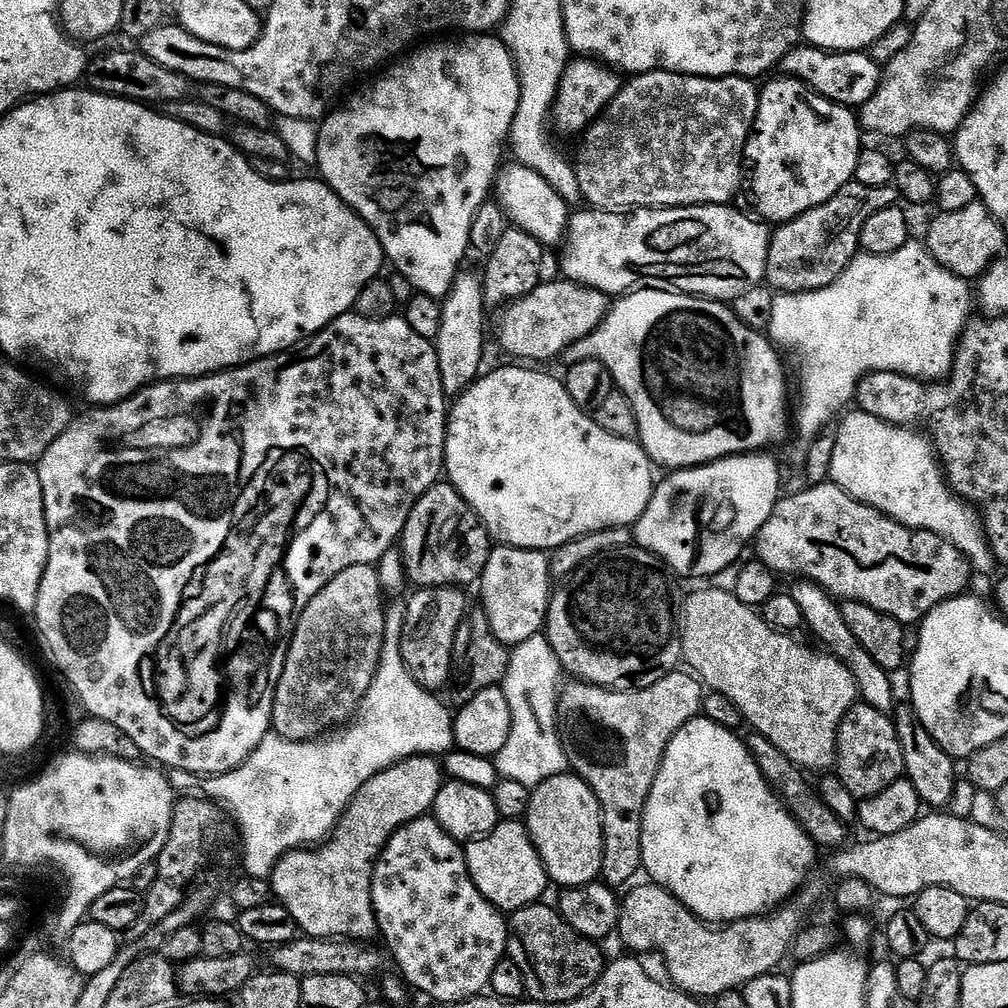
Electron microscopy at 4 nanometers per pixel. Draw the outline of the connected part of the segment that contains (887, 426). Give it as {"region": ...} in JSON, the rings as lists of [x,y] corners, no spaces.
{"region":[[[852,411],[839,421],[840,429],[835,429],[834,432],[836,441],[834,442],[834,462],[830,462],[831,483],[838,485],[846,495],[860,504],[878,510],[882,515],[904,524],[907,528],[938,534],[943,540],[953,544],[968,559],[973,573],[980,575],[981,572],[982,575],[988,576],[998,568],[997,558],[988,547],[981,521],[973,513],[972,517],[967,512],[969,509],[954,497],[933,445],[923,435],[920,437],[914,433],[917,431],[907,430],[869,412]]]}

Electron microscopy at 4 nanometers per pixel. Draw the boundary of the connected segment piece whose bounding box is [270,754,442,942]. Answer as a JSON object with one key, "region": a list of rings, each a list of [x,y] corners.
{"region":[[[431,755],[411,756],[408,760],[401,760],[392,765],[391,768],[385,768],[379,772],[377,776],[371,776],[360,789],[356,791],[356,795],[348,803],[344,809],[344,815],[336,821],[336,827],[332,829],[330,838],[325,839],[319,846],[313,847],[311,850],[297,850],[295,852],[287,852],[279,862],[276,863],[276,869],[270,877],[270,892],[279,904],[284,907],[287,912],[294,918],[297,929],[305,937],[313,940],[335,940],[337,942],[368,942],[373,935],[377,935],[376,911],[372,905],[372,875],[376,869],[376,862],[380,859],[380,855],[384,852],[384,848],[388,845],[388,840],[402,827],[403,824],[409,824],[412,820],[419,820],[421,816],[427,816],[432,811],[432,803],[438,794],[442,777],[440,777],[439,759],[433,758]]]}

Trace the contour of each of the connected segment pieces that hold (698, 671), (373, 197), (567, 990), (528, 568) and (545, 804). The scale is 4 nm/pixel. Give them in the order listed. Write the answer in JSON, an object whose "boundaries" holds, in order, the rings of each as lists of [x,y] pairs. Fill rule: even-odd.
{"boundaries":[[[[704,588],[685,602],[684,625],[679,625],[678,640],[679,636],[684,660],[696,679],[705,689],[713,688],[718,695],[725,696],[748,719],[757,737],[770,741],[801,769],[828,770],[835,765],[836,732],[844,715],[858,700],[856,679],[841,660],[824,650],[815,652],[791,635],[775,632],[757,609],[748,608],[735,591],[727,592],[724,588]]],[[[464,34],[459,38],[441,40],[444,40],[441,44],[432,44],[429,48],[417,47],[415,51],[408,54],[413,56],[405,55],[403,57],[405,60],[401,64],[393,63],[387,69],[389,72],[369,92],[346,101],[344,108],[338,109],[337,112],[329,111],[323,117],[324,125],[321,123],[316,133],[318,146],[315,162],[315,167],[320,168],[319,179],[330,185],[338,194],[338,198],[342,198],[357,216],[361,216],[376,231],[376,237],[380,240],[385,257],[390,264],[393,264],[416,287],[417,293],[435,298],[444,298],[451,293],[448,291],[456,280],[456,271],[459,270],[464,255],[469,255],[468,239],[472,219],[489,199],[488,191],[490,193],[493,191],[496,177],[501,171],[500,155],[506,152],[506,145],[512,134],[514,114],[518,114],[518,98],[520,97],[520,79],[516,73],[516,64],[512,61],[512,55],[508,53],[508,48],[499,35]]],[[[537,902],[529,908],[520,908],[511,913],[508,930],[507,955],[516,963],[518,970],[522,970],[529,1001],[567,1006],[572,1000],[587,996],[604,975],[606,959],[600,953],[601,945],[585,936],[577,936],[555,907],[547,908],[544,902]]],[[[496,546],[489,551],[478,589],[488,628],[500,645],[515,646],[526,642],[526,638],[541,635],[543,628],[540,627],[548,616],[548,584],[550,560],[545,553],[507,546]]],[[[575,774],[552,776],[532,789],[526,817],[528,833],[553,885],[581,888],[601,879],[604,857],[604,818],[590,786]]]]}

